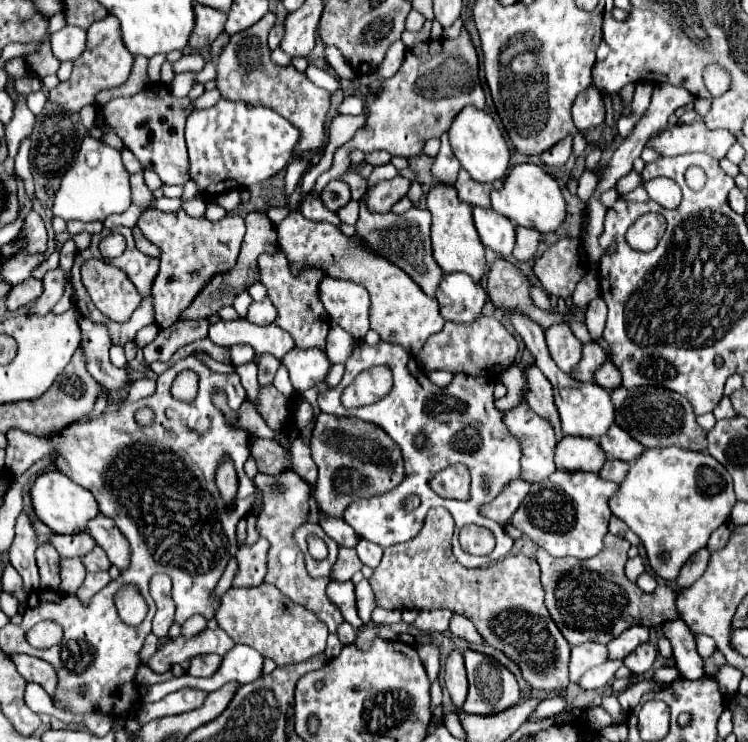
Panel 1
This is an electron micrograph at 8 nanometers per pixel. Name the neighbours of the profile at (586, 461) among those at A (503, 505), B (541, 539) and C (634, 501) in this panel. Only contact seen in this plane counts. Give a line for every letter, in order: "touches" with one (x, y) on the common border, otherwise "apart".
A: apart
B: touches (578, 470)
C: apart

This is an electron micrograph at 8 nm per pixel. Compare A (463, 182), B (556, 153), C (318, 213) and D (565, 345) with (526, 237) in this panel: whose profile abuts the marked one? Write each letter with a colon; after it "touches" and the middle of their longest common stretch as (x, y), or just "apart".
A: apart
B: apart
C: apart
D: apart

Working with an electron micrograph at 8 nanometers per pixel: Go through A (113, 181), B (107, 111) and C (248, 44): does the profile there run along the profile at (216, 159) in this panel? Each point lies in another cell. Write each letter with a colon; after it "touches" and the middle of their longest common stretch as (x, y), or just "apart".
A: apart
B: touches (186, 145)
C: touches (275, 112)

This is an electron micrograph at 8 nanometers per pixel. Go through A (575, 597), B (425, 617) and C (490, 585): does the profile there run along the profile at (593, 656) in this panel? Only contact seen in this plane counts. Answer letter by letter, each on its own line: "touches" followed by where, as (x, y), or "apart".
A: touches (588, 641)
B: apart
C: touches (568, 664)

